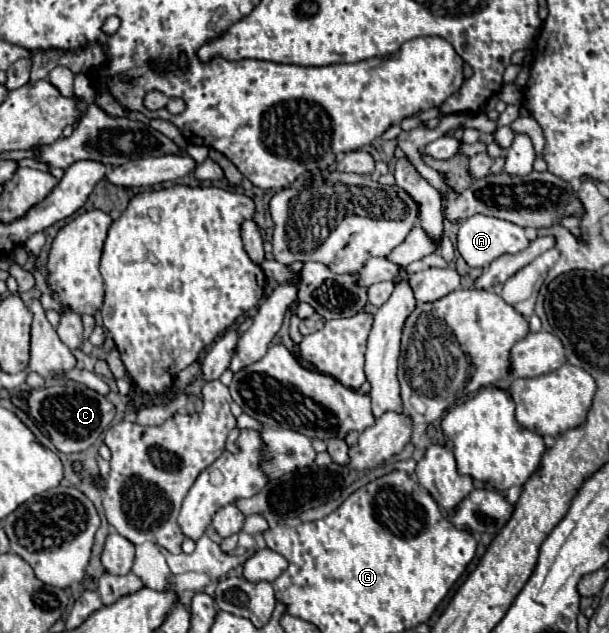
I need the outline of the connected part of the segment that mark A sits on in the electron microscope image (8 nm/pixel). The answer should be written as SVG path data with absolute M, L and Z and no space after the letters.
M472 215L458 229L458 251L470 267L486 269L496 257L506 255L506 253L518 253L518 251L526 249L528 245L530 245L530 241L522 227L518 227L510 221L504 221L504 219L488 217L488 215Z

